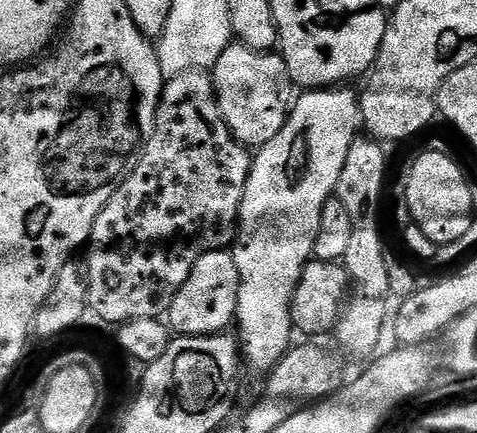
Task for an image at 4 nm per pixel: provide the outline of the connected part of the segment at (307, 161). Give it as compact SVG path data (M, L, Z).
M350 87L311 89L295 100L276 139L261 146L253 154L232 246L236 271L240 274L236 340L240 346L241 360L247 370L255 369L261 375L269 374L292 347L290 304L293 293L300 283L301 273L314 257L314 244L320 229L324 203L335 196L340 171L344 171L344 159L348 159L348 147L352 147L359 133L360 97L357 92L353 93Z

